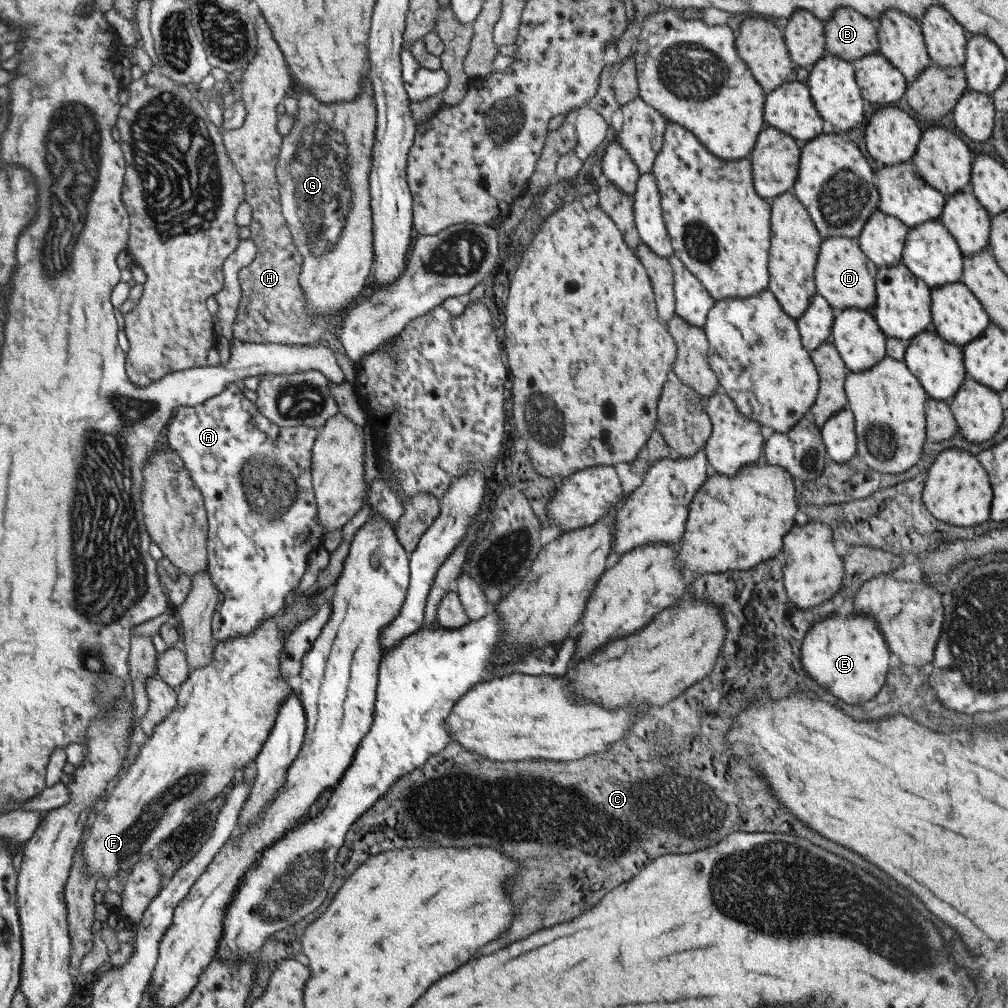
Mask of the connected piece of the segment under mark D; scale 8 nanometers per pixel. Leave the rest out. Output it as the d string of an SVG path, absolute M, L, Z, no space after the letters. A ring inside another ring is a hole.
M834 236L823 239L815 266L815 285L817 294L823 296L835 311L857 308L872 311L876 302L875 278L878 266L871 261L859 247L857 238Z

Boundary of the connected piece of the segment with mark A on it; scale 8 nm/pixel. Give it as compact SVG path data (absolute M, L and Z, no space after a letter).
M228 383L220 394L206 400L206 402L194 406L181 406L174 411L167 428L165 429L169 446L176 450L178 455L184 461L184 467L188 469L192 481L200 489L206 509L209 534L207 537L208 552L208 573L212 577L212 583L218 589L221 596L221 602L217 606L212 618L212 636L216 642L226 641L230 637L238 637L238 635L246 635L250 631L256 629L264 619L276 615L285 608L286 598L292 594L294 588L298 588L298 584L308 568L308 558L310 553L314 553L323 544L324 529L318 524L318 507L314 496L312 486L312 450L315 444L315 438L320 432L319 428L312 426L298 425L282 428L274 421L263 416L258 409L257 403L251 402L244 393L238 388L236 383Z

